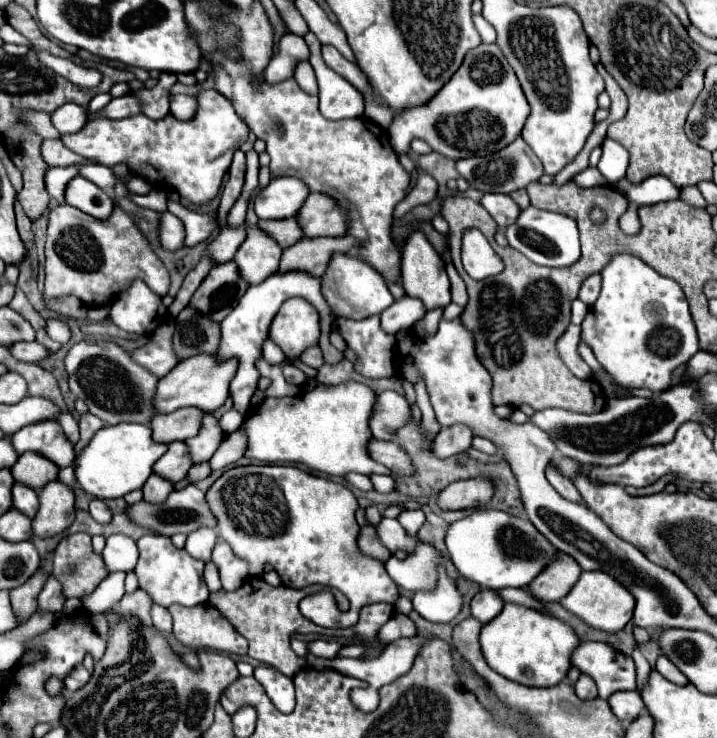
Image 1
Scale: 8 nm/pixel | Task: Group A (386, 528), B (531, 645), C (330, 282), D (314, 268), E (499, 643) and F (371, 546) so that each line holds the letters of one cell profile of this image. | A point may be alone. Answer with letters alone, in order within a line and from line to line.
A
B E
C
D
F

